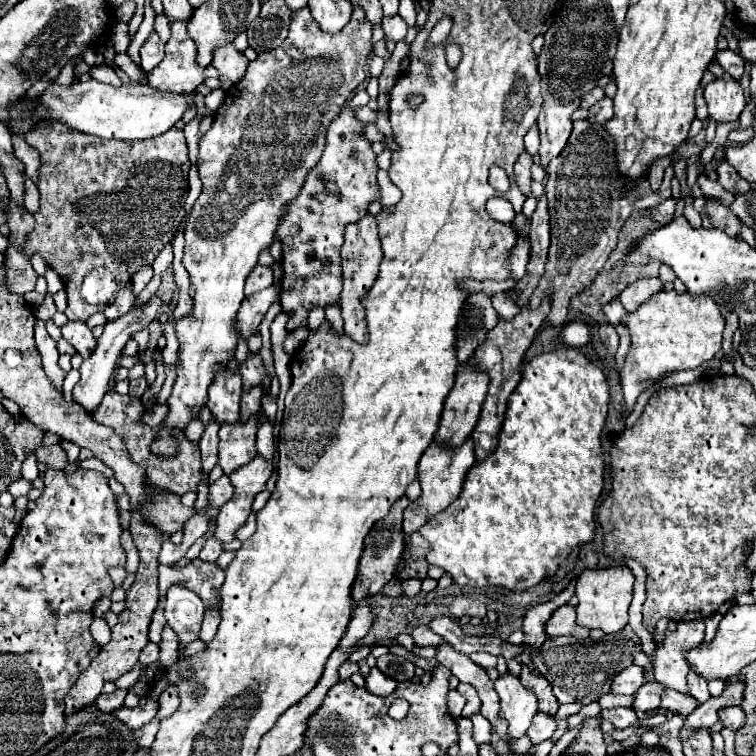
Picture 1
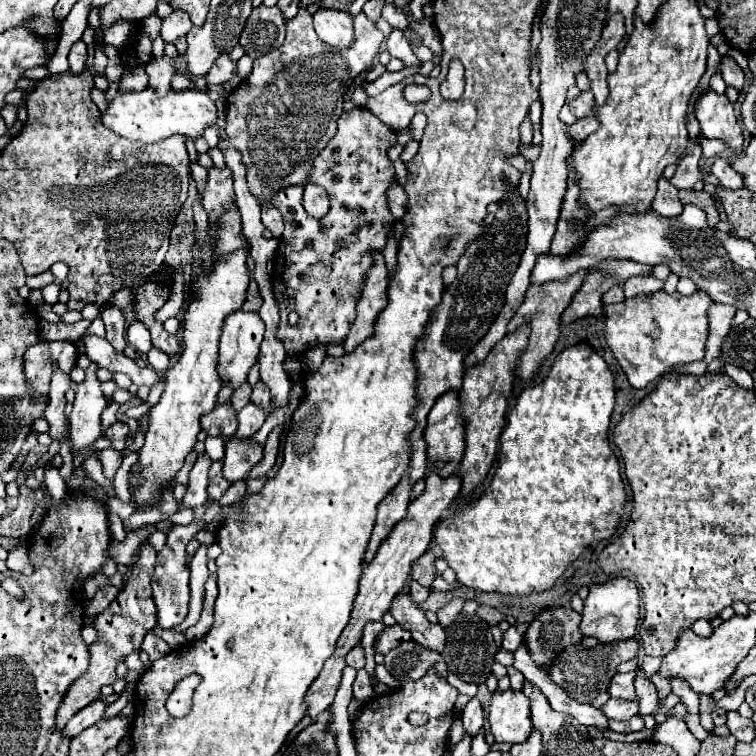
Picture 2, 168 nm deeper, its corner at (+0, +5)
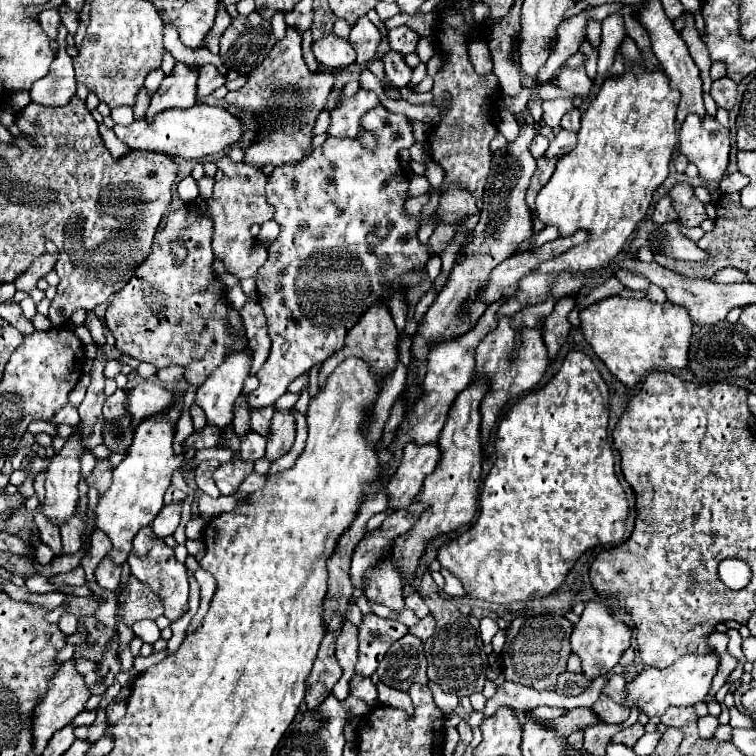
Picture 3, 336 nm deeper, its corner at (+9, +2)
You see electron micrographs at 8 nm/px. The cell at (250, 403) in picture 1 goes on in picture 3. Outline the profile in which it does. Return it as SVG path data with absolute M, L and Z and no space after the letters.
M249 431L241 439L241 459L243 461L257 461L257 459L265 457L265 445L267 445L265 437L261 437L259 433Z

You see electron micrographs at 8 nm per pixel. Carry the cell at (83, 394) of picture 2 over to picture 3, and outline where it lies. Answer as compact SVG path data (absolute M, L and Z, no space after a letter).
M75 427L75 435L67 437L65 439L65 447L61 449L61 453L57 453L49 467L47 467L47 481L45 481L45 503L43 503L43 515L53 519L53 525L61 527L67 519L73 517L75 513L75 507L77 507L77 501L79 501L79 479L81 479L81 453L85 451L85 447L81 445L81 435L77 433L77 427Z

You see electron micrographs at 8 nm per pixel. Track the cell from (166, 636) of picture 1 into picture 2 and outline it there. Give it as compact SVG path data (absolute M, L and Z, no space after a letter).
M216 502L210 504L210 514L206 514L206 518L198 520L198 522L190 522L188 526L174 526L172 532L168 534L168 544L162 552L158 552L158 558L156 558L156 570L152 574L152 598L156 602L156 614L158 614L158 628L162 630L170 630L170 628L176 628L186 612L188 612L188 598L190 598L190 588L188 588L188 578L190 578L190 570L186 566L186 544L192 540L192 536L204 528L204 524L212 522L218 514L220 506Z

